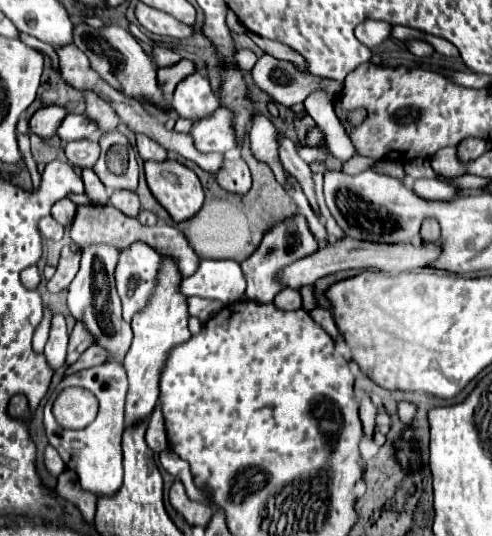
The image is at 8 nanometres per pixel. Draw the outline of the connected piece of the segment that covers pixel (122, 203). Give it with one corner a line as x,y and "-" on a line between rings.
115,191
109,197
109,203
127,217
137,217
139,215
139,199
133,191

